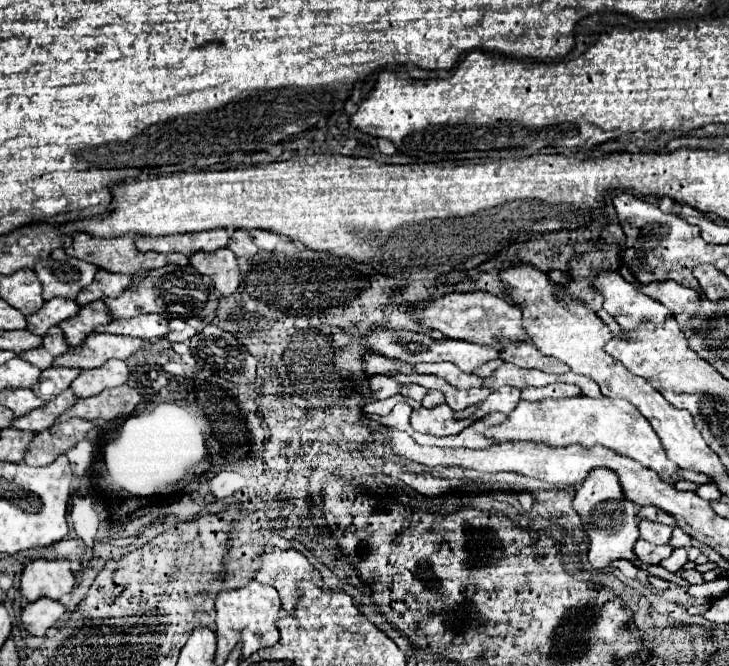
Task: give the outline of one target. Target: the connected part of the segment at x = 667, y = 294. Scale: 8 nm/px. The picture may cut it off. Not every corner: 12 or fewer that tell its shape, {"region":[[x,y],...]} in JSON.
{"region":[[675,281],[639,285],[669,307],[681,327],[701,309],[697,291]]}

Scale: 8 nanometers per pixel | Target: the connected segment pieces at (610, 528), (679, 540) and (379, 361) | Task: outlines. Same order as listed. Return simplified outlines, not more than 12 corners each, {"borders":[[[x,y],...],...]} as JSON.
{"borders":[[[591,471],[573,499],[595,569],[639,561],[637,507],[615,471]],[[679,525],[673,527],[671,547],[689,547],[691,539]],[[365,355],[367,375],[413,373],[411,363]]]}

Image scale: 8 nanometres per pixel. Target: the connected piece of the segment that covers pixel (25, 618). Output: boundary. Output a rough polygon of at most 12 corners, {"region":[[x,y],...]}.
{"region":[[39,599],[29,603],[23,625],[51,627],[63,619],[59,601]]}

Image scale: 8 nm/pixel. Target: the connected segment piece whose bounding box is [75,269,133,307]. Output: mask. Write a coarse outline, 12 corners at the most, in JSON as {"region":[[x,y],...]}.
{"region":[[99,269],[95,281],[79,293],[75,303],[85,307],[97,299],[119,297],[131,275]]}

